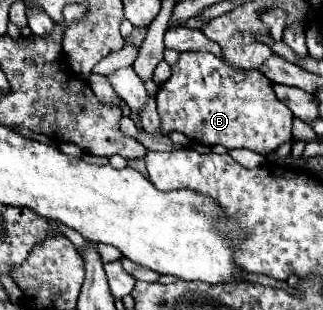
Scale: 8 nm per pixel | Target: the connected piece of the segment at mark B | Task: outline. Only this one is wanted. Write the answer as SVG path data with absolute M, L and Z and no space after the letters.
M183 52L171 66L171 78L157 92L161 134L181 132L205 146L223 144L227 150L247 148L259 154L275 152L283 142L291 142L293 112L283 104L261 72L243 72L227 66L207 52Z

